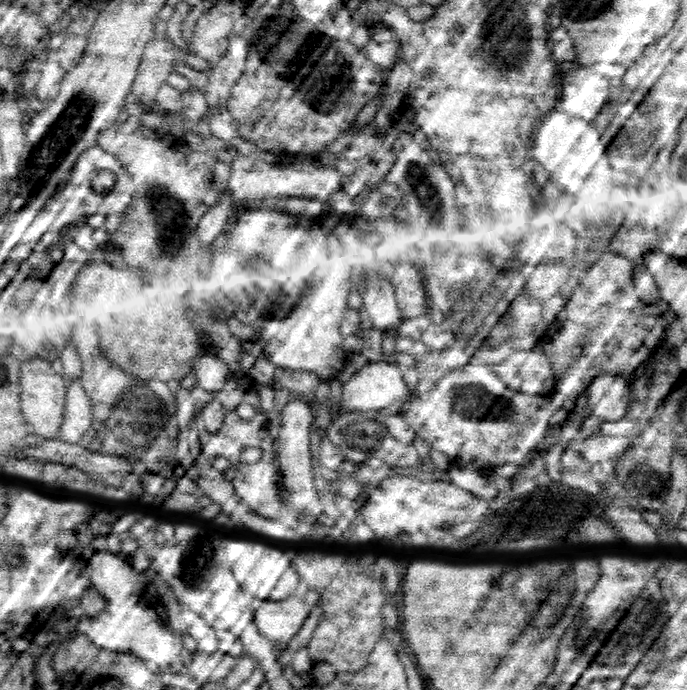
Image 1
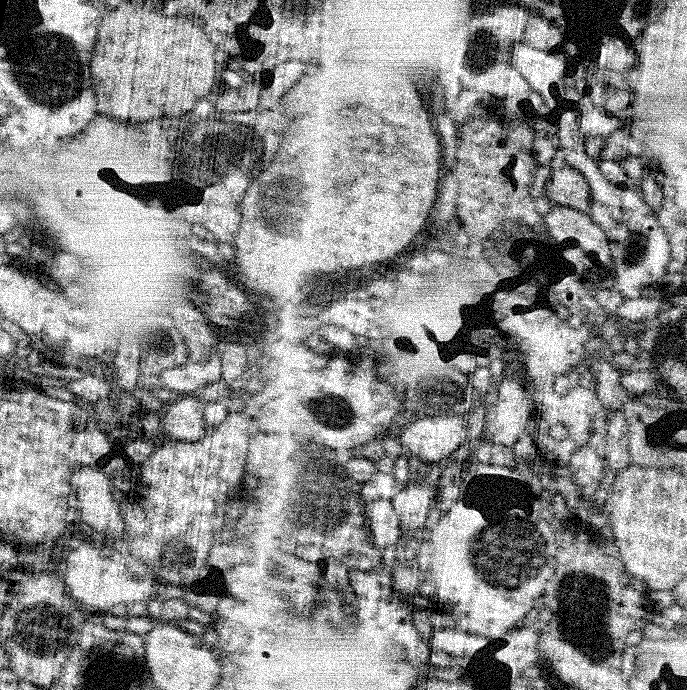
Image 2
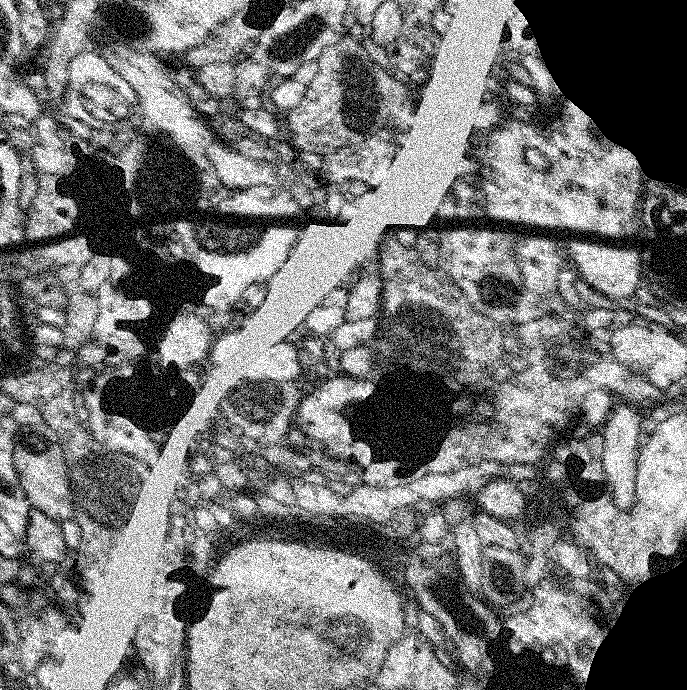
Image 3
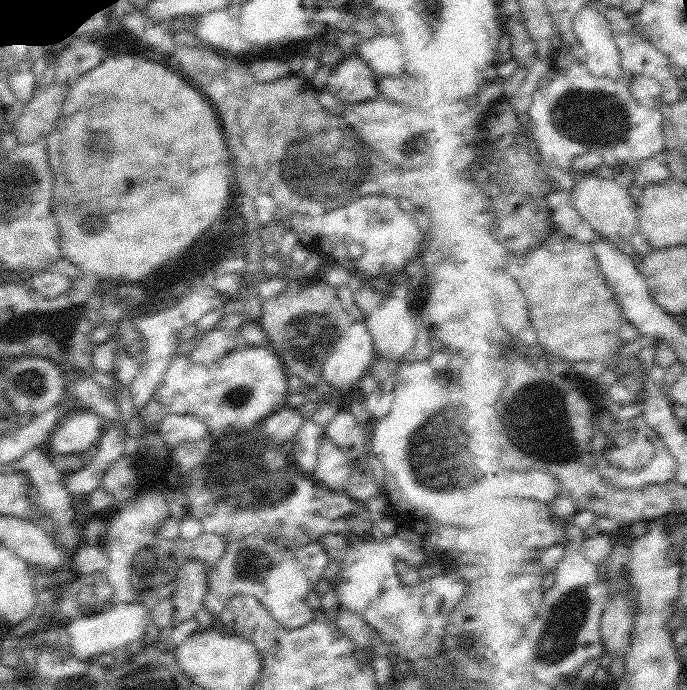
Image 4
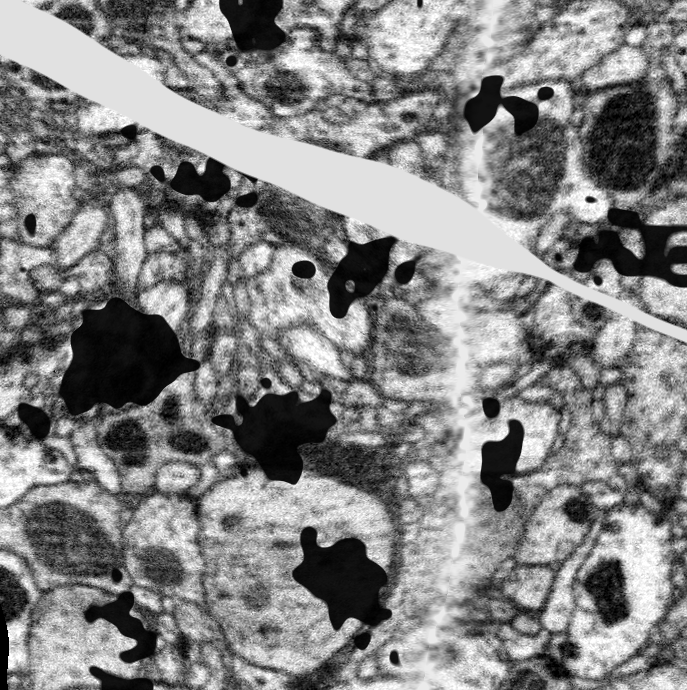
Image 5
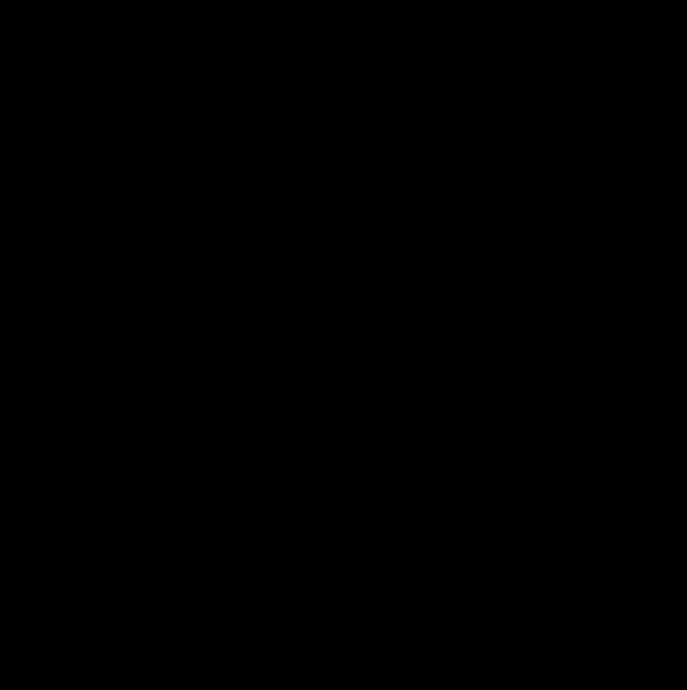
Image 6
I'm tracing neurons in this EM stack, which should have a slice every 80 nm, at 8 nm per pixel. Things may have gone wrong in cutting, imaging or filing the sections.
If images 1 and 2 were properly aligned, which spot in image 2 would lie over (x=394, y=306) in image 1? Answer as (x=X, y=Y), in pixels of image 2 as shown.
(x=398, y=511)

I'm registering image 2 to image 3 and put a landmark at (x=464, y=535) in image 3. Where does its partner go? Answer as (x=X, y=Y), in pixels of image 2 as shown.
(x=203, y=361)

